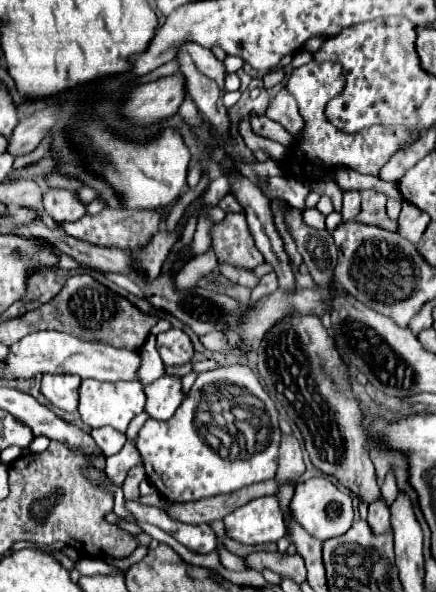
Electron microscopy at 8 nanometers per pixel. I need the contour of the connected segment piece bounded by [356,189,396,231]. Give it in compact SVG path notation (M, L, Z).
M364 189L364 191L360 191L360 195L362 195L362 211L356 217L356 221L372 223L372 225L380 225L384 229L396 231L396 221L390 221L386 217L386 199L384 199L384 195L378 193L376 189Z

